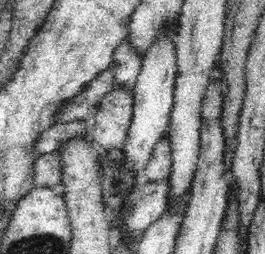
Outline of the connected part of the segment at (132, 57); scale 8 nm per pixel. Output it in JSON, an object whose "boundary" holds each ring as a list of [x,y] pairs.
{"boundary":[[[128,37],[123,39],[123,42],[117,46],[110,67],[113,69],[118,88],[133,88],[135,86],[136,78],[141,72],[142,58],[143,54],[137,52],[137,49],[130,43]]]}

